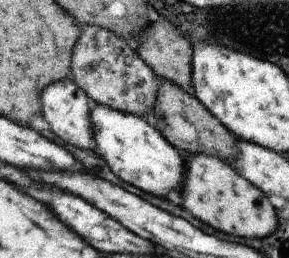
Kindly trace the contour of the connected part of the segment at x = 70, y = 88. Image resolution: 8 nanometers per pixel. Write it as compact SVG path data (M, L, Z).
M67 79L61 83L49 85L41 95L41 107L43 107L43 119L49 123L50 130L57 137L61 137L63 141L79 149L94 151L97 149L90 118L92 105L88 95L74 81Z

